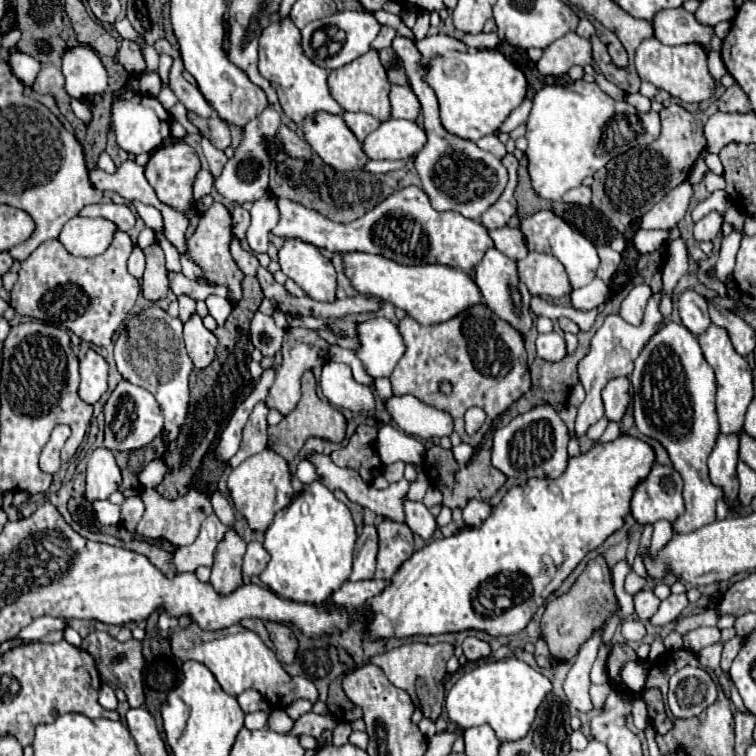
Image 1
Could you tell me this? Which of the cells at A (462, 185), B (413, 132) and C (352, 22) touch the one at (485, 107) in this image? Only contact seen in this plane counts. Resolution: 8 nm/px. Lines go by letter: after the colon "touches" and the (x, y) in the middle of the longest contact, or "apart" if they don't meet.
A: touches (439, 113)
B: apart
C: touches (377, 18)

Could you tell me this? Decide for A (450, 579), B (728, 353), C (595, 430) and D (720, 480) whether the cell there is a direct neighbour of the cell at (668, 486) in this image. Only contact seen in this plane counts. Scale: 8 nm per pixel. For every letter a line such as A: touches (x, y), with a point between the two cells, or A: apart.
A: touches (637, 486)
B: apart
C: apart
D: apart

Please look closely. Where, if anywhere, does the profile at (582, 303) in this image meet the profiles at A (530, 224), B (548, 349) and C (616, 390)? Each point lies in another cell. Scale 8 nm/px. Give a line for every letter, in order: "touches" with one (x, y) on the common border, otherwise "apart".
A: touches (584, 285)
B: apart
C: apart

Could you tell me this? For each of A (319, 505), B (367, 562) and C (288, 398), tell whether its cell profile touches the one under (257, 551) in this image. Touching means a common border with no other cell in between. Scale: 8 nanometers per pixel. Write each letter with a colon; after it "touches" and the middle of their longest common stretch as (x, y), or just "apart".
A: touches (268, 558)
B: apart
C: apart

